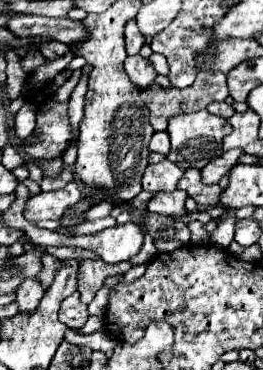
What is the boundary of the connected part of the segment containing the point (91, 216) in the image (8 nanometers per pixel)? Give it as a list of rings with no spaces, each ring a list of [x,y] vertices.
[[[103,200],[99,204],[92,206],[89,210],[85,212],[83,217],[86,221],[93,221],[96,219],[101,219],[109,216],[111,210],[115,206],[122,206],[117,203],[112,203],[109,200]]]

